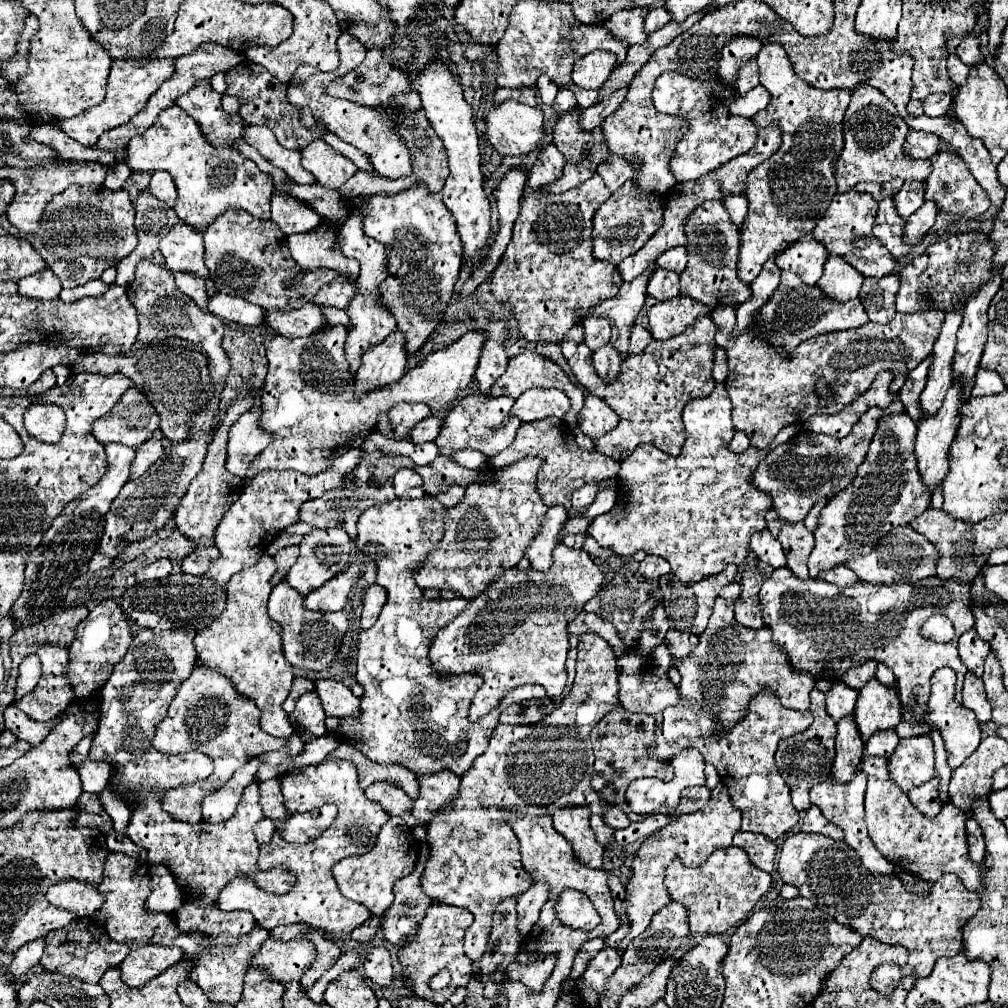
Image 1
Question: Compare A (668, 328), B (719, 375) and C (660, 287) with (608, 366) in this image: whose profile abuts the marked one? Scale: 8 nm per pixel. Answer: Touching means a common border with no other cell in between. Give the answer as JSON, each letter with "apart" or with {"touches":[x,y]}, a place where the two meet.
{"A":"apart","B":"apart","C":"apart"}

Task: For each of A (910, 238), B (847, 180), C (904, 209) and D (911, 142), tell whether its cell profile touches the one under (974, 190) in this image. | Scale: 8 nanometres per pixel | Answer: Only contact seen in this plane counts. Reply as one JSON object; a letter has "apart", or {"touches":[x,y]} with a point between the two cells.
{"A":{"touches":[934,204]},"B":{"touches":[931,170]},"C":{"touches":[924,191]},"D":{"touches":[934,154]}}

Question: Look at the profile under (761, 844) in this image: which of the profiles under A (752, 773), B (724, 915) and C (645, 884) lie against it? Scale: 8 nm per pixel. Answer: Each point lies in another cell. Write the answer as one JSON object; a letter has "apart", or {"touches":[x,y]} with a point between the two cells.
{"A":{"touches":[758,833]},"B":{"touches":[749,860]},"C":{"touches":[732,837]}}

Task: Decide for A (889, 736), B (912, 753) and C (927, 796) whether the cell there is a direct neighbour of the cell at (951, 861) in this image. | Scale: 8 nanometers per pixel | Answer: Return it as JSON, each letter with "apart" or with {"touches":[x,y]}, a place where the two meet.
{"A":{"touches":[875,755]},"B":{"touches":[892,778]},"C":{"touches":[920,810]}}

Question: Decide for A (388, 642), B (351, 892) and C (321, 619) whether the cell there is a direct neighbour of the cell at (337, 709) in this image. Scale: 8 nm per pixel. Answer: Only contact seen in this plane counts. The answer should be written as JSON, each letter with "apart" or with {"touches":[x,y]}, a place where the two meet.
{"A":{"touches":[354,715]},"B":"apart","C":{"touches":[340,681]}}

